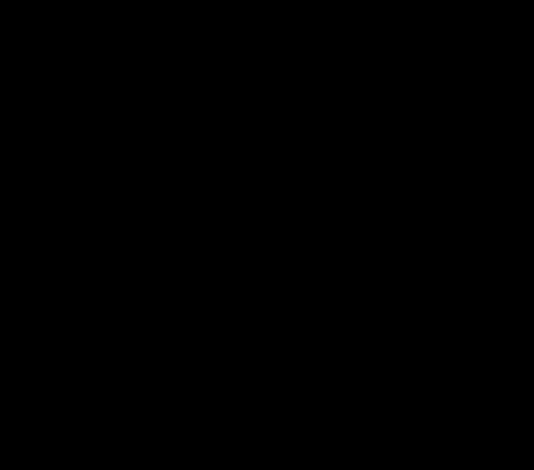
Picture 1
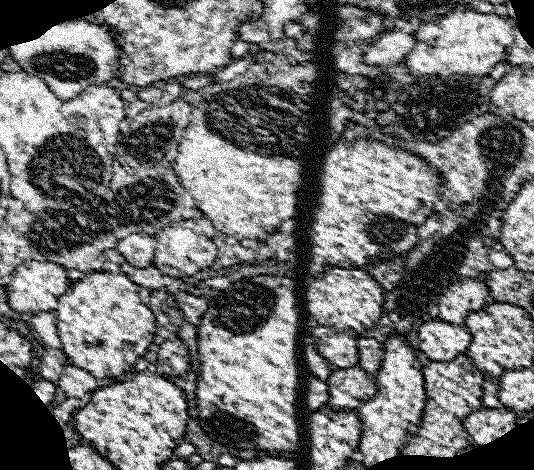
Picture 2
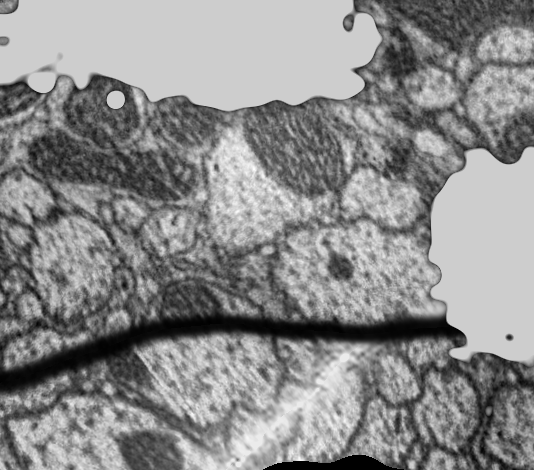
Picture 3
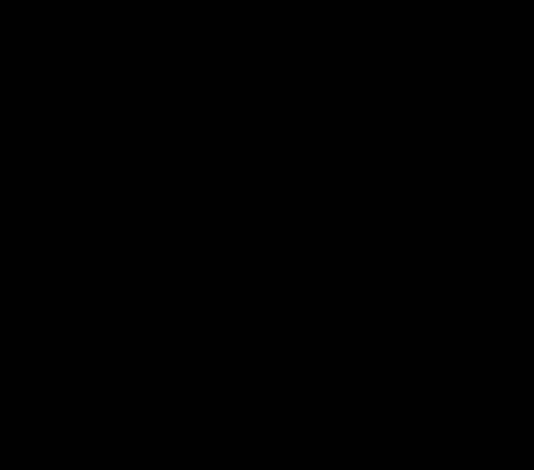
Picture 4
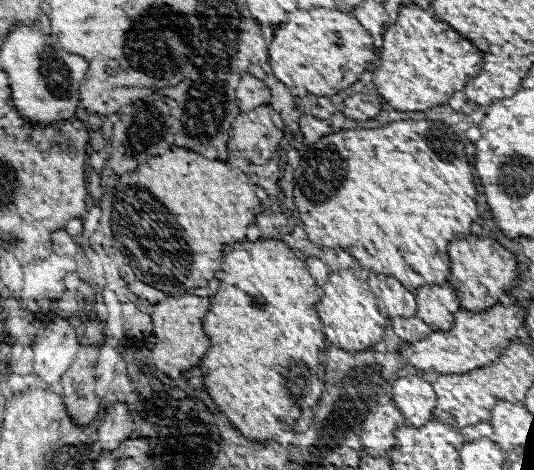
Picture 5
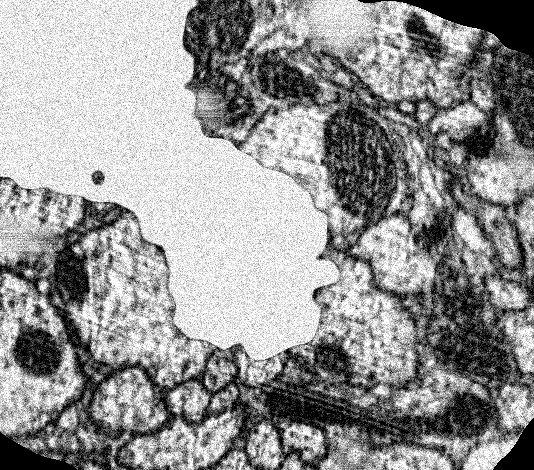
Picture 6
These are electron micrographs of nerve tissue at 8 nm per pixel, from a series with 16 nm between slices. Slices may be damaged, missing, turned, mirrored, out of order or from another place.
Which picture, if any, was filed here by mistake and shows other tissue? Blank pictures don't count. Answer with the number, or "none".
none

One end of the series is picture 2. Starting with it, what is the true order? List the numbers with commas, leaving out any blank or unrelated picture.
2, 5, 6, 3

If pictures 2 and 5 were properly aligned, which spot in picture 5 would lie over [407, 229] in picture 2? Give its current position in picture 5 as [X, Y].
[300, 398]

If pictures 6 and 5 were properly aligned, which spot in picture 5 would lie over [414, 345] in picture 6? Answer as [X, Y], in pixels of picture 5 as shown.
[225, 412]

